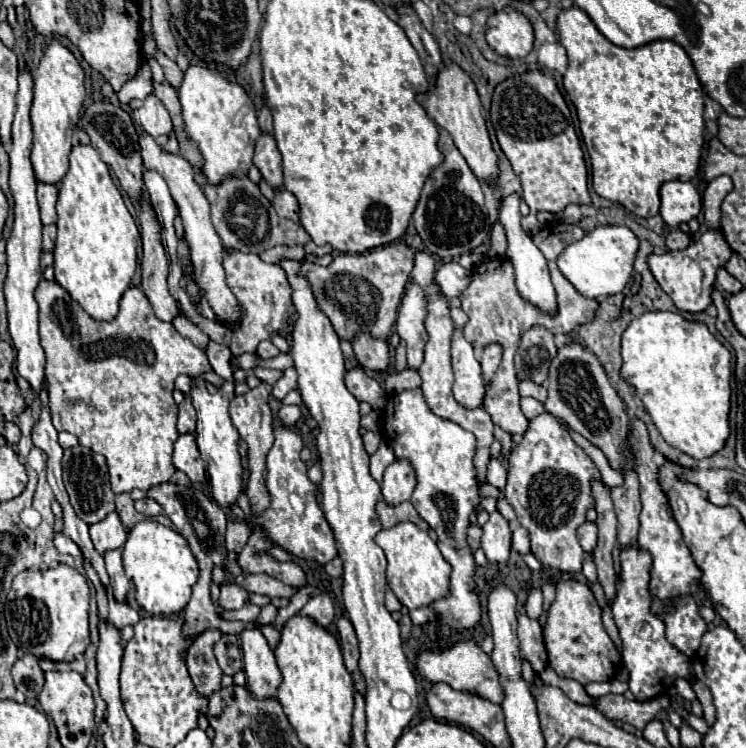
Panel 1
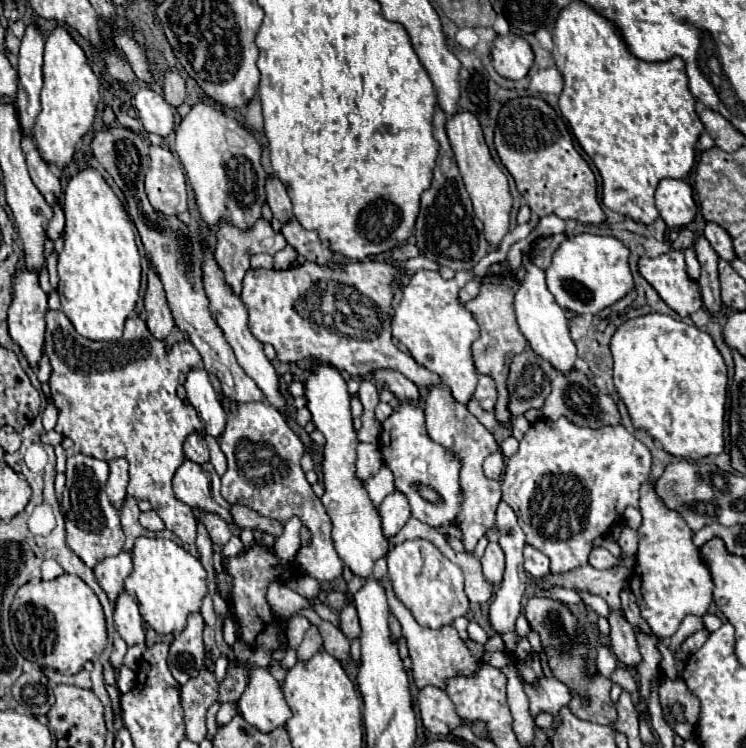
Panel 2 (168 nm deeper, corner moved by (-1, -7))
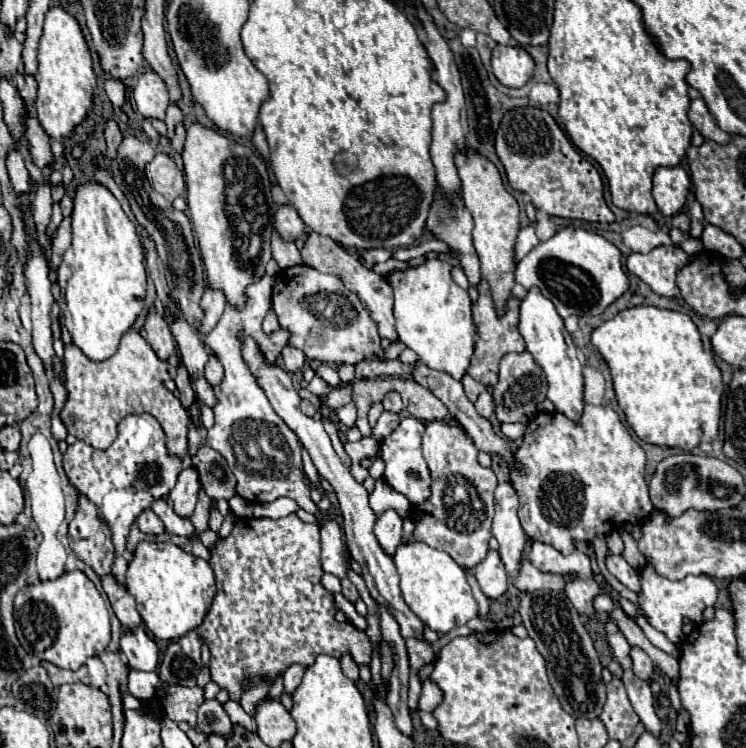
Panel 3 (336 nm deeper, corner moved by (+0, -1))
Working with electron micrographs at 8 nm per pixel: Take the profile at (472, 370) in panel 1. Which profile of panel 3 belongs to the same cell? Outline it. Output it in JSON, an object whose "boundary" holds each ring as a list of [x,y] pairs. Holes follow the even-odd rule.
{"boundary":[[[426,260],[420,266],[388,276],[394,288],[394,318],[398,338],[412,348],[418,358],[432,370],[462,380],[470,366],[476,344],[476,324],[472,318],[472,302],[464,288],[450,276],[450,264],[444,260]]]}

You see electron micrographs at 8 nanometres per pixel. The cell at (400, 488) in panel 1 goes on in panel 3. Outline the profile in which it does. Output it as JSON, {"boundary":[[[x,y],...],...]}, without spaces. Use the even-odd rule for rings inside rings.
{"boundary":[[[386,510],[382,516],[376,520],[374,534],[384,548],[386,554],[394,554],[396,546],[402,542],[402,518],[396,510]]]}

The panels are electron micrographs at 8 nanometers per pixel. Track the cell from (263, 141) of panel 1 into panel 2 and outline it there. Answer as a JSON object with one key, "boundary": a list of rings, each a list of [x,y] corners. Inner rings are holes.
{"boundary":[[[269,178],[265,190],[267,190],[267,204],[269,204],[273,216],[281,224],[287,224],[293,218],[293,206],[291,206],[285,186],[277,178]]]}

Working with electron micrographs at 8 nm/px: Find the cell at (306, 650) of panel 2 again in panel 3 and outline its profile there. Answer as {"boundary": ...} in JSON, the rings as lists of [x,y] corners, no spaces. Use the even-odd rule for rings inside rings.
{"boundary":[[[292,664],[292,666],[284,672],[284,690],[286,690],[288,694],[292,694],[292,692],[296,690],[296,686],[300,684],[302,676],[304,676],[304,666],[302,666],[302,664]]]}

